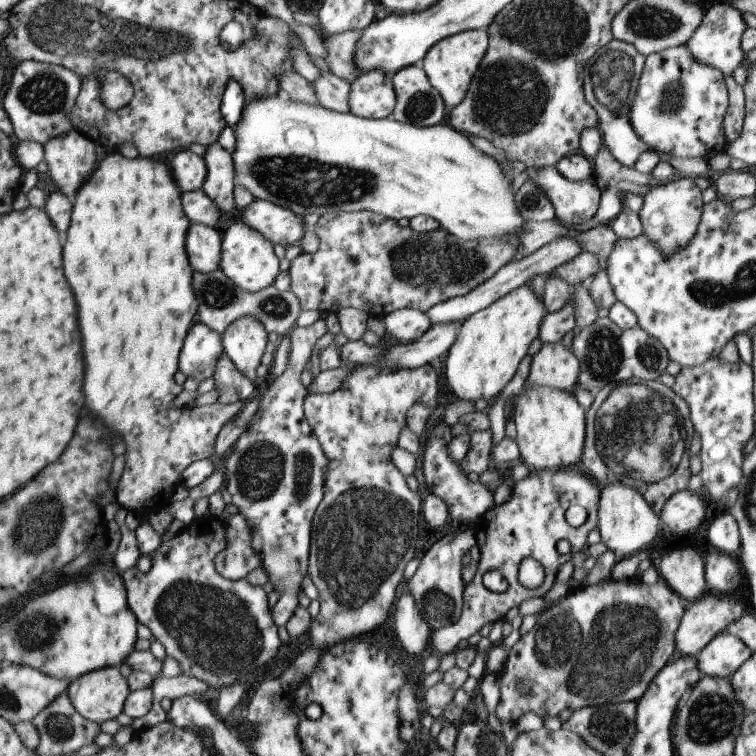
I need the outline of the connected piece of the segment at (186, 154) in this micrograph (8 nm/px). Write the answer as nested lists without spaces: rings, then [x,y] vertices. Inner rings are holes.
[[[184,148],[176,153],[170,162],[170,170],[172,170],[174,180],[182,192],[202,189],[207,177],[204,158],[189,148]]]

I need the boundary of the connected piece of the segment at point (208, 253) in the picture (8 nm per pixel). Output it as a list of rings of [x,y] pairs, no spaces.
[[[192,224],[186,234],[186,254],[190,264],[202,274],[220,269],[222,260],[222,237],[216,228]]]

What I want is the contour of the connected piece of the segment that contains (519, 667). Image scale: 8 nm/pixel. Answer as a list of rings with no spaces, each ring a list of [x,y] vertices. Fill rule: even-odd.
[[[608,578],[604,582],[590,585],[582,584],[579,588],[569,591],[567,595],[561,598],[556,604],[547,605],[546,608],[538,613],[534,627],[529,632],[522,635],[520,640],[509,650],[503,672],[497,677],[500,687],[500,697],[496,710],[493,710],[495,711],[496,717],[503,724],[515,724],[520,716],[526,714],[526,712],[536,712],[536,714],[543,719],[548,718],[548,716],[558,716],[562,710],[567,708],[575,711],[586,706],[637,702],[637,700],[642,698],[648,686],[650,686],[652,679],[672,658],[674,658],[676,650],[674,639],[684,611],[685,608],[682,606],[681,596],[677,592],[674,592],[674,590],[667,585],[667,581],[662,578],[659,578],[658,582],[655,584],[650,585],[643,583],[640,579],[617,581]],[[518,682],[528,682],[528,686],[530,686],[528,694],[520,694]]]

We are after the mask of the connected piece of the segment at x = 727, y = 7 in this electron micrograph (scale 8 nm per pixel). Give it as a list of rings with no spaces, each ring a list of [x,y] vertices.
[[[713,3],[706,5],[705,14],[700,26],[692,34],[692,38],[685,42],[686,48],[690,50],[692,58],[700,64],[712,66],[724,74],[724,78],[732,83],[732,74],[738,66],[742,65],[744,50],[742,50],[742,36],[748,28],[744,22],[743,13],[736,10],[729,3]]]

